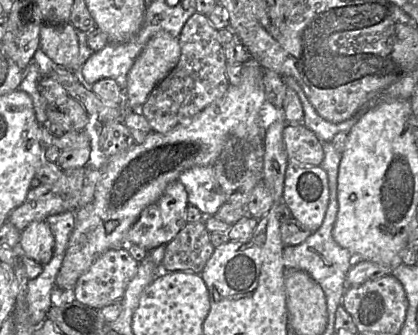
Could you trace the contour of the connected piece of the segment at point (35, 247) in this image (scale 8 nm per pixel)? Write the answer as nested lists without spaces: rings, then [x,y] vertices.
[[[47,221],[32,222],[21,231],[19,247],[18,254],[26,255],[43,266],[49,263],[55,239]]]

